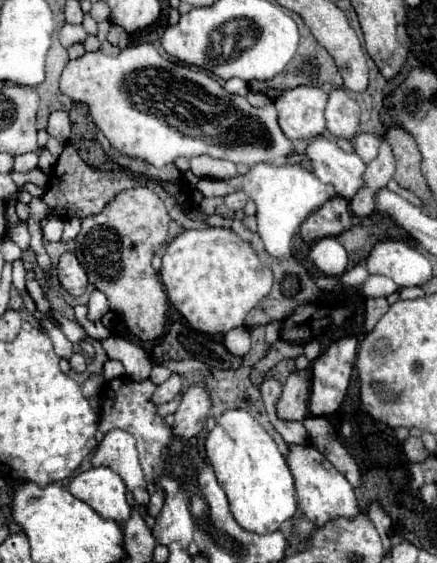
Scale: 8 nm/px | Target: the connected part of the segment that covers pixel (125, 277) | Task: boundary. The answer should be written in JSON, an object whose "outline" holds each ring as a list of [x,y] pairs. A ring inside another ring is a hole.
{"outline":[[[146,187],[126,189],[116,195],[100,215],[82,219],[82,229],[74,239],[76,257],[88,281],[108,297],[110,309],[116,311],[142,341],[160,337],[166,327],[168,295],[152,267],[152,257],[166,241],[168,223],[170,215],[154,191]]]}

